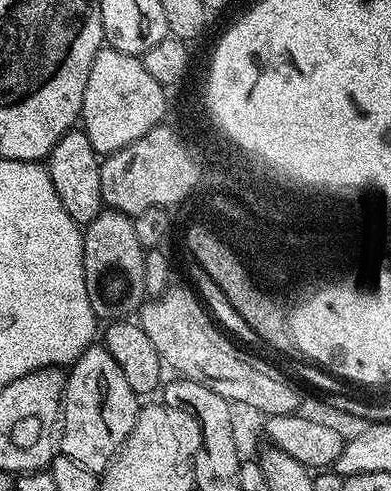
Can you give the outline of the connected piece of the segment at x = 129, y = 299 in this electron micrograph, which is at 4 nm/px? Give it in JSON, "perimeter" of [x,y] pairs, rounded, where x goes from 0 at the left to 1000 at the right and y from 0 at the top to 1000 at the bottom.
{"perimeter":[[[266,424],[210,468],[212,479],[212,566],[217,593],[228,593],[228,617],[238,625],[246,648],[266,656],[309,654],[353,640],[371,613],[371,536],[366,523],[371,509],[350,495],[345,452],[327,436],[302,434],[294,426]]]}

